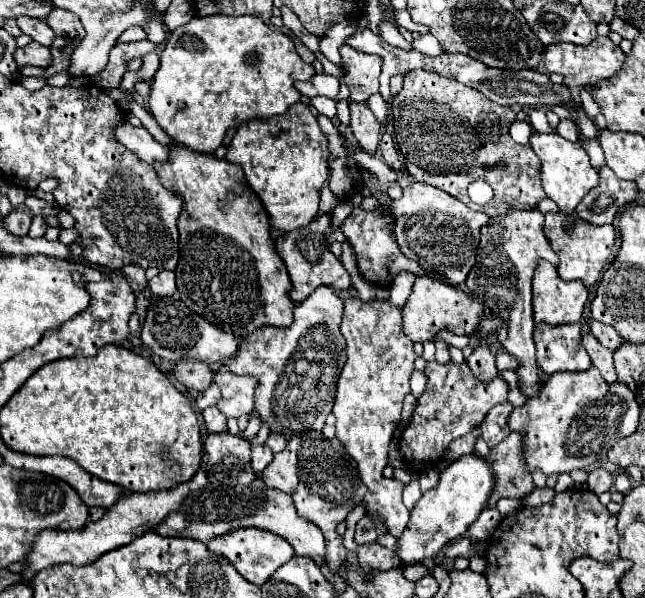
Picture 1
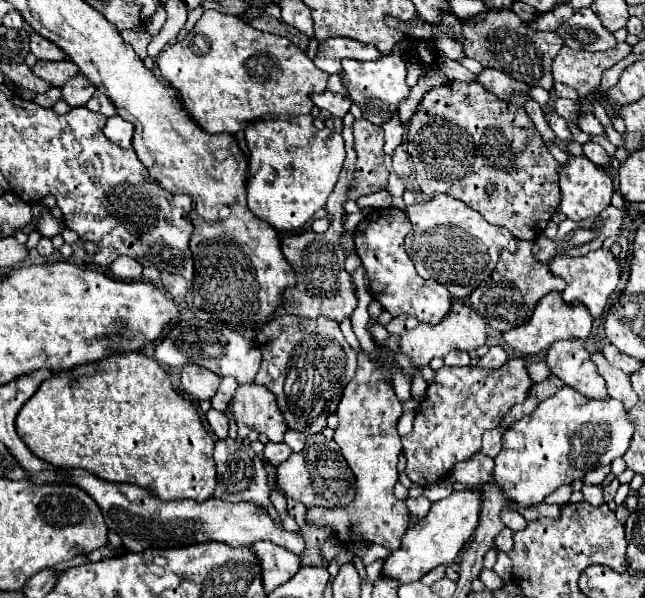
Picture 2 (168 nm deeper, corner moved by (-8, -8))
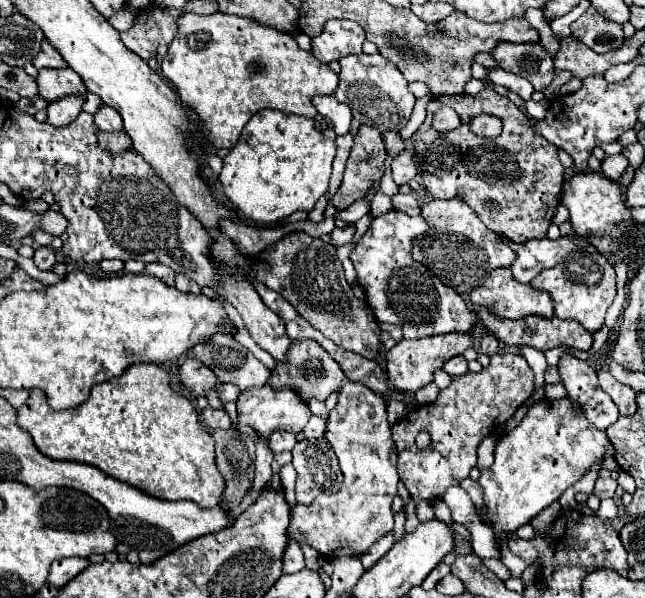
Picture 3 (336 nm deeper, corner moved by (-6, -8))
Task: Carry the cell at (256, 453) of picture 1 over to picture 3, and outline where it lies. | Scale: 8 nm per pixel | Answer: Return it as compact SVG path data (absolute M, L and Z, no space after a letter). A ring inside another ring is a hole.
M274 432L274 436L270 436L270 448L274 454L282 454L282 452L292 452L292 448L296 446L296 436L288 434L288 432Z

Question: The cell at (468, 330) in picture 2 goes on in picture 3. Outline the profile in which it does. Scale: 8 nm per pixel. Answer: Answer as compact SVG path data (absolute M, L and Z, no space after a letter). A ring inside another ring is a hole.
M450 332L450 334L428 336L428 338L418 338L418 340L400 340L392 350L386 352L388 380L392 388L414 394L418 388L432 382L432 372L436 368L442 368L442 364L448 358L462 354L466 348L472 348L472 344L474 344L472 334L462 334L462 332Z

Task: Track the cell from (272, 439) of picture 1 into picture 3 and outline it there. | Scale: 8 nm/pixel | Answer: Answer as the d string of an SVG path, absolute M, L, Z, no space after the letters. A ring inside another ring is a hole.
M312 416L312 418L308 420L308 424L304 426L302 434L304 434L306 438L320 438L320 436L324 436L324 418Z

